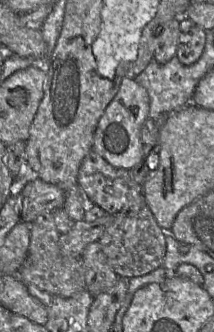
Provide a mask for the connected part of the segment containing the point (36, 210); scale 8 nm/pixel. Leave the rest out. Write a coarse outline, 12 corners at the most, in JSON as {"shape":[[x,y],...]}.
{"shape":[[32,176],[24,185],[21,222],[63,208],[58,186]]}

